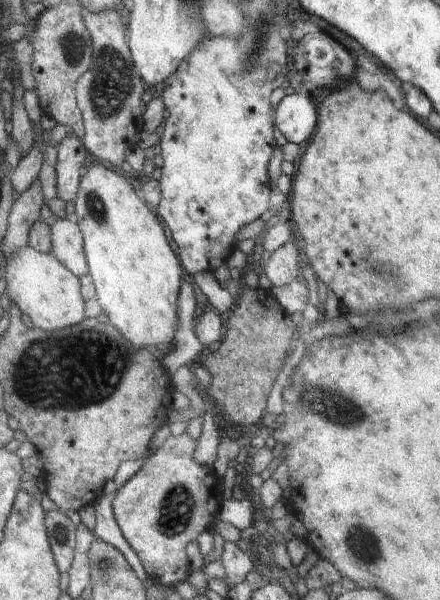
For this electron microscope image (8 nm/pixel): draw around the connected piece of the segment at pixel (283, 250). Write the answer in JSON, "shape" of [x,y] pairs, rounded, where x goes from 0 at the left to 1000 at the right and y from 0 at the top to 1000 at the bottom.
{"shape":[[[655,400],[620,418],[595,448],[623,480],[641,482],[664,465],[677,465],[677,418],[668,405]]]}

